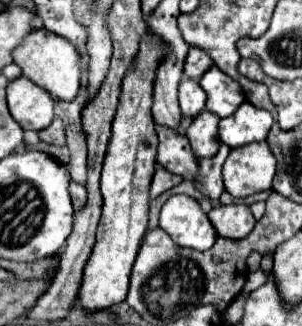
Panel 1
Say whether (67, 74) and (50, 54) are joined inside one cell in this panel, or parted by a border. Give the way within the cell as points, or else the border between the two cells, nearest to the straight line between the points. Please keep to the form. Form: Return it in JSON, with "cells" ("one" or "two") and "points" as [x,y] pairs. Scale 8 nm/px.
{"cells":"one","points":[[62,63]]}

